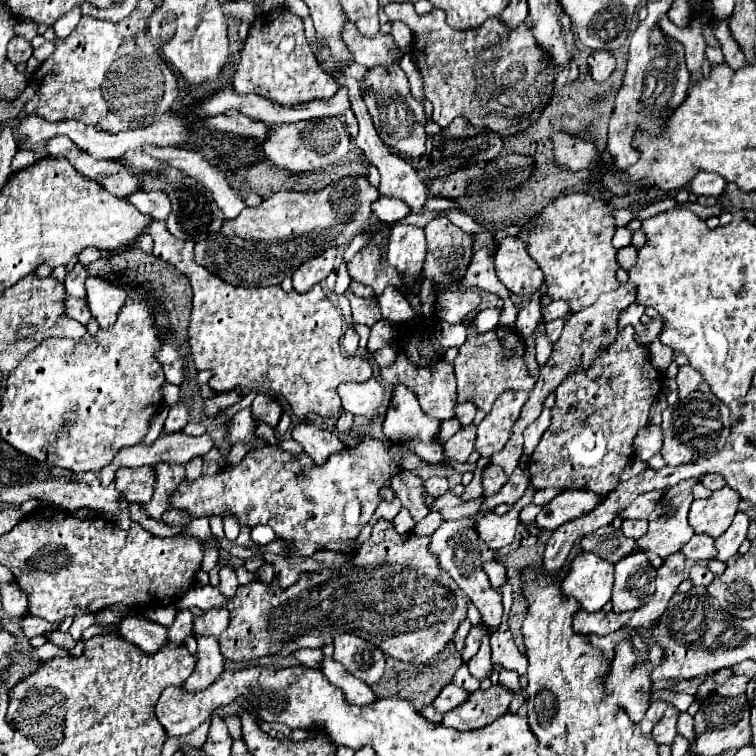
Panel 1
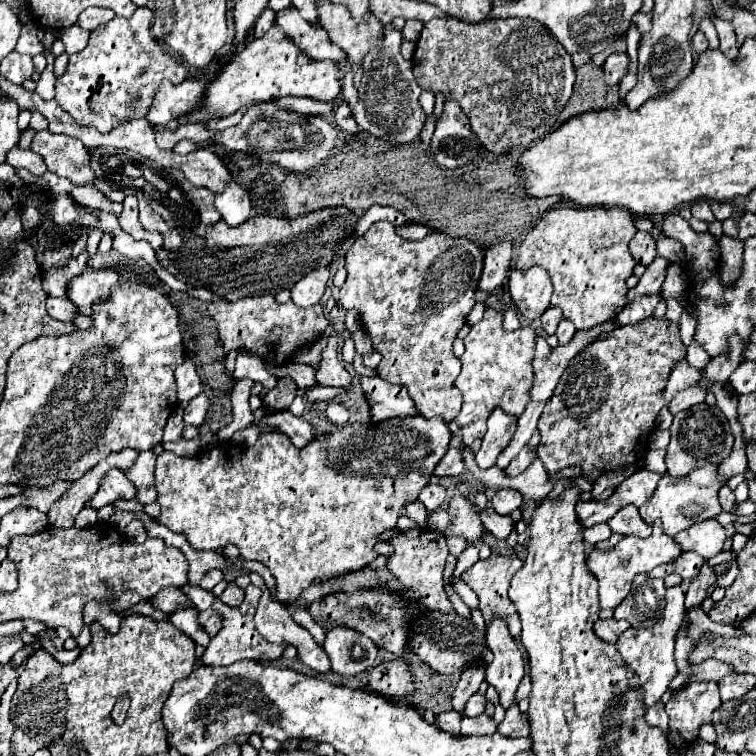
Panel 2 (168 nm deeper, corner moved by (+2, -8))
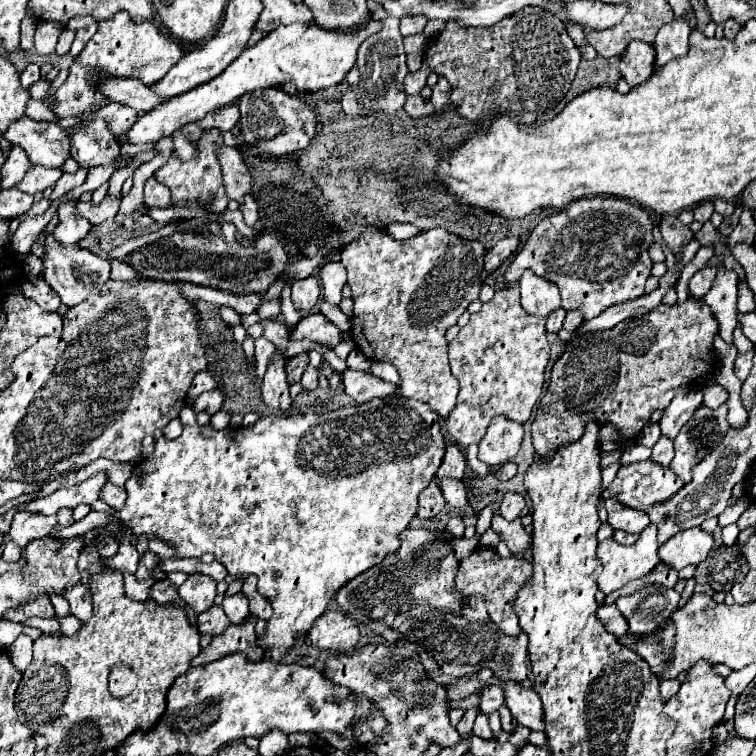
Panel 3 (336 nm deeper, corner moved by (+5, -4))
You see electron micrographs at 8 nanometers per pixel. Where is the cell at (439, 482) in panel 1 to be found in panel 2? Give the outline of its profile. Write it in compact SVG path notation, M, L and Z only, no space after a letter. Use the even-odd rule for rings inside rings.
M427 485L419 493L419 501L427 507L427 511L435 511L445 503L445 489L441 485Z

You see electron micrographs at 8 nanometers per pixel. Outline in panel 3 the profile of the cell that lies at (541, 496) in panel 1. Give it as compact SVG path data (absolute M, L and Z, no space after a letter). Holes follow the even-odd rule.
M634 445L634 447L628 447L628 449L622 453L620 463L622 463L622 465L628 465L628 463L636 463L636 461L646 461L646 459L650 459L650 455L652 455L652 451L650 451L648 447L644 447L644 445Z

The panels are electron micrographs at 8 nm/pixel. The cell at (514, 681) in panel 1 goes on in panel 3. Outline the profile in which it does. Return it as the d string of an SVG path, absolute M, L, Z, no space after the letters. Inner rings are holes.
M518 725L518 727L516 727L516 731L510 735L510 741L512 741L516 747L522 747L522 745L526 745L526 743L528 743L528 737L530 737L530 731L528 731L526 727Z

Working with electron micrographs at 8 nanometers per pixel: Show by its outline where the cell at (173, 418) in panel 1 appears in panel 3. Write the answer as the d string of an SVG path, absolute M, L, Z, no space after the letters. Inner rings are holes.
M212 389L212 391L206 391L202 393L196 403L194 403L194 413L200 413L200 411L208 411L210 415L218 413L220 407L224 403L224 395L220 389Z

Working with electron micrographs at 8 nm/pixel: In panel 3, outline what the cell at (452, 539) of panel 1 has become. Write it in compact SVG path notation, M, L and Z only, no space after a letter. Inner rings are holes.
M502 681L500 687L506 693L506 705L516 721L532 731L544 731L540 697L530 689L524 689L518 681Z

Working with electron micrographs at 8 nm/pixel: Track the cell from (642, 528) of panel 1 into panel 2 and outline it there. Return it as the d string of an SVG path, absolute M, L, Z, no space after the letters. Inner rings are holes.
M623 507L615 517L611 517L607 521L607 525L611 527L613 533L619 535L633 535L633 537L649 537L651 535L651 527L641 519L637 507Z

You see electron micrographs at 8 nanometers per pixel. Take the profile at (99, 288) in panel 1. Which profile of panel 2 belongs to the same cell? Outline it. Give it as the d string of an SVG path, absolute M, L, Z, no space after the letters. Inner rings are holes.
M87 267L69 283L69 299L75 303L79 313L93 315L93 305L109 295L115 285L119 285L119 275L113 269Z

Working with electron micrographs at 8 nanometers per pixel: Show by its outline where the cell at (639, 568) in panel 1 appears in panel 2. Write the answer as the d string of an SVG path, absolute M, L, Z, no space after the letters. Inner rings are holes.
M649 575L635 577L631 593L615 607L615 619L627 619L631 627L651 627L661 615L665 605L663 579L651 579Z

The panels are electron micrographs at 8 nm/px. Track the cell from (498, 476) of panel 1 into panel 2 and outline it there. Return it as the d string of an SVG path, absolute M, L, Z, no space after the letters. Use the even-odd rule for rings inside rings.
M499 489L491 495L493 495L491 505L499 515L509 515L511 511L519 509L519 505L521 505L521 495L515 489Z

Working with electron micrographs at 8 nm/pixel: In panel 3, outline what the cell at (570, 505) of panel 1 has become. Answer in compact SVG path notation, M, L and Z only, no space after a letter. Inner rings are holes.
M640 461L640 463L630 463L630 465L622 465L620 467L616 479L606 489L606 499L614 497L614 499L618 499L620 503L624 503L624 505L628 505L632 509L646 511L648 507L652 507L656 503L668 501L682 487L684 487L684 481L680 481L680 477L676 477L676 473L672 473L670 467L656 465L654 461Z

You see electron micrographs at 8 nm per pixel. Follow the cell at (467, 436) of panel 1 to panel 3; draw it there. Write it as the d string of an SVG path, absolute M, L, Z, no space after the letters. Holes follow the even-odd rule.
M448 445L444 461L442 461L436 477L438 479L444 479L444 477L458 477L458 479L462 479L464 473L466 473L466 457L464 457L464 453L456 445Z

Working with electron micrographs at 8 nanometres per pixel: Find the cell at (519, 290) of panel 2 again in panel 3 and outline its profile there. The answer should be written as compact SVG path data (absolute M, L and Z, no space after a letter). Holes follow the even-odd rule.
M526 271L518 283L522 293L522 307L528 315L540 315L546 317L554 309L560 307L560 291L552 281L542 279L534 275L532 271Z

